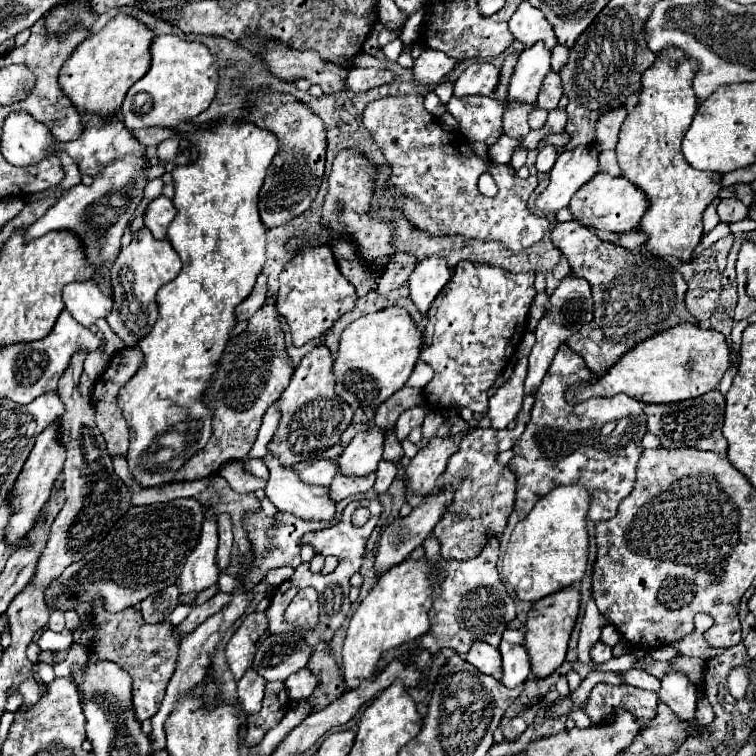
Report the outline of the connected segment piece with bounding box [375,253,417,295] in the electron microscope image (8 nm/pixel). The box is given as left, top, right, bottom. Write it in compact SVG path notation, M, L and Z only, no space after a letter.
M399 253L399 255L391 257L389 267L387 267L385 275L379 279L375 293L385 295L385 293L399 289L409 279L411 271L415 269L415 263L417 263L417 259L413 255L407 255L407 253Z

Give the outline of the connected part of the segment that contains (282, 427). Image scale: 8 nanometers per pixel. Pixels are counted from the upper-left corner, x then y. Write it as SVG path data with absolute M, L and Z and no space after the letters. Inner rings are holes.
M325 345L313 347L297 365L289 387L279 397L277 405L281 411L279 427L267 445L267 451L273 453L281 465L295 467L297 463L313 461L321 457L329 447L333 447L345 429L351 425L353 409L341 401L341 397L333 391L335 377L331 373L333 357Z

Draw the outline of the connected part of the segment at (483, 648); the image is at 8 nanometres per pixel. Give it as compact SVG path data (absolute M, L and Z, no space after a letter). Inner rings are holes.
M473 641L469 653L465 655L465 661L469 661L473 667L477 667L481 673L493 675L495 679L501 677L501 655L499 649L493 645L485 645L485 641Z

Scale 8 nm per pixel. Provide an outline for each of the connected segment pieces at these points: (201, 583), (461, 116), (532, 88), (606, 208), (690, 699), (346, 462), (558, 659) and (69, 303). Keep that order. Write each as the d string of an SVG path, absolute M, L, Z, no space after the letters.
M205 519L201 529L201 541L189 555L181 577L179 577L179 593L199 593L209 585L217 583L219 567L217 567L217 523L215 519Z
M479 95L461 99L451 97L447 103L447 111L457 119L461 135L469 143L481 141L487 147L495 145L503 137L503 109L505 105L501 105L497 99Z
M541 45L527 47L513 71L513 77L509 81L509 101L523 101L523 103L535 103L537 93L541 89L543 79L551 71L551 51Z
M597 173L571 197L569 211L581 225L589 229L625 233L625 231L633 231L639 225L637 221L641 221L647 205L649 203L645 193L637 189L633 183L629 183L625 177L611 177L607 173Z
M683 673L665 675L661 679L661 691L657 695L661 703L665 703L683 723L689 725L689 735L697 735L699 731L703 731L703 727L695 721L699 689Z
M379 427L361 431L353 437L347 449L337 457L339 473L345 477L361 477L377 471L383 453L383 435Z
M575 587L561 589L561 593L553 593L553 597L545 597L533 603L533 607L529 609L525 621L525 649L531 659L531 671L535 673L537 679L545 679L565 661L567 643L577 613L579 613L579 591Z
M85 281L85 283L69 283L63 289L63 303L65 309L83 325L91 327L97 319L107 317L111 313L113 301L105 297L97 283Z

